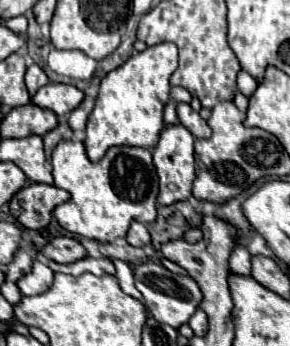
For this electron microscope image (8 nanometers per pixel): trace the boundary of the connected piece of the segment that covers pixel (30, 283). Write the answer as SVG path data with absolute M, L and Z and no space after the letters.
M41 260L33 262L33 268L29 274L25 274L23 278L17 280L17 288L23 296L35 296L35 294L43 294L45 290L49 290L53 284L53 272L49 266L45 266Z

